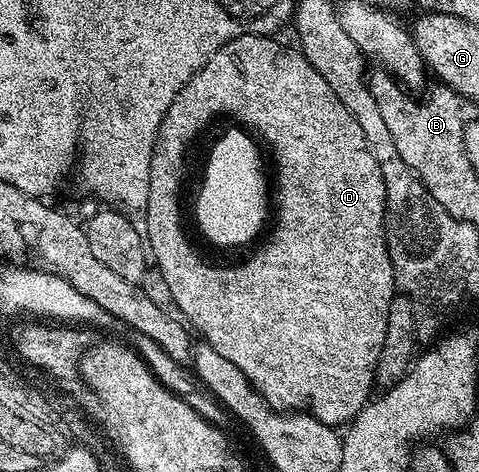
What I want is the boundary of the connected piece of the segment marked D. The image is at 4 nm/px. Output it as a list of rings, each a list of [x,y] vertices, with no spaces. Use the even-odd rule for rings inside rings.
[[[239,33],[239,34],[238,34],[238,35],[237,35],[237,36],[235,36],[235,38],[233,38],[233,40],[232,40],[232,41],[231,41],[231,42],[225,42],[225,44],[224,44],[224,45],[223,45],[223,48],[222,48],[222,49],[221,49],[221,51],[220,51],[220,52],[218,52],[218,53],[217,53],[217,58],[215,58],[215,59],[213,59],[213,60],[209,60],[209,62],[207,62],[207,63],[205,63],[205,64],[204,64],[204,68],[200,68],[200,72],[199,72],[199,73],[198,73],[198,74],[197,74],[197,75],[196,75],[196,76],[192,76],[192,80],[188,80],[188,84],[184,84],[184,88],[180,88],[180,92],[179,92],[179,93],[178,93],[178,95],[177,95],[177,96],[176,96],[176,100],[172,100],[172,104],[171,104],[171,105],[170,105],[170,107],[169,107],[169,108],[168,108],[168,112],[167,112],[167,113],[166,113],[166,115],[165,115],[165,116],[164,116],[164,120],[163,120],[163,121],[162,121],[162,123],[161,123],[161,124],[160,124],[160,128],[159,128],[159,129],[158,129],[158,138],[157,138],[157,139],[156,139],[156,141],[155,141],[155,142],[154,142],[154,155],[153,155],[153,156],[152,156],[152,164],[151,164],[151,165],[150,165],[150,183],[149,183],[149,184],[148,184],[148,204],[147,204],[147,205],[146,205],[146,208],[145,208],[145,211],[144,211],[144,217],[146,217],[146,226],[145,226],[145,225],[144,225],[144,237],[145,237],[145,240],[146,240],[146,244],[147,244],[147,247],[148,247],[148,254],[149,254],[149,257],[150,257],[150,258],[151,258],[151,259],[152,259],[152,262],[153,262],[153,265],[154,265],[154,266],[155,266],[155,267],[156,267],[156,268],[157,268],[157,269],[158,269],[158,271],[159,271],[159,272],[160,272],[160,276],[164,276],[164,280],[165,280],[165,282],[166,282],[166,283],[167,283],[167,284],[168,284],[168,292],[172,292],[172,300],[176,300],[176,304],[177,304],[177,305],[178,305],[178,307],[179,307],[179,308],[180,308],[180,312],[184,312],[184,316],[185,316],[185,317],[186,317],[186,322],[187,322],[187,323],[189,323],[189,325],[190,325],[190,326],[191,326],[191,327],[193,327],[193,329],[194,329],[194,330],[195,330],[195,331],[197,331],[197,330],[196,330],[196,329],[198,329],[198,330],[199,330],[199,332],[200,332],[200,333],[202,333],[202,335],[200,335],[200,338],[201,338],[201,341],[203,341],[203,342],[207,342],[207,344],[209,344],[209,345],[210,345],[210,346],[211,346],[211,347],[212,347],[212,348],[216,348],[216,352],[220,352],[220,356],[224,356],[224,360],[228,360],[228,361],[229,361],[229,362],[230,362],[230,363],[231,363],[231,364],[232,364],[232,365],[234,365],[234,366],[235,366],[235,367],[236,367],[236,368],[240,368],[240,372],[244,372],[244,376],[245,376],[245,377],[246,377],[246,379],[248,379],[248,380],[249,380],[249,381],[250,381],[250,383],[252,383],[252,384],[253,384],[253,386],[254,386],[254,388],[255,388],[255,390],[257,390],[257,391],[258,391],[258,394],[259,394],[259,395],[260,395],[260,396],[261,396],[261,397],[262,397],[262,398],[265,398],[265,399],[266,399],[266,403],[268,403],[268,405],[270,405],[270,406],[272,406],[272,407],[274,407],[274,409],[276,409],[276,410],[281,410],[281,411],[283,411],[283,412],[301,412],[301,413],[303,413],[303,414],[310,414],[310,415],[312,415],[312,417],[313,417],[313,418],[315,418],[315,419],[316,419],[316,420],[320,420],[320,421],[321,421],[321,422],[323,422],[323,423],[324,423],[324,424],[325,424],[325,425],[326,425],[326,426],[333,426],[333,427],[335,427],[335,428],[342,428],[342,427],[345,427],[345,426],[346,426],[346,425],[347,425],[347,424],[349,424],[349,423],[350,423],[350,422],[351,422],[351,420],[352,420],[352,419],[354,419],[354,417],[356,417],[356,416],[357,416],[357,415],[358,415],[358,414],[359,414],[359,412],[360,412],[360,411],[362,411],[362,410],[363,410],[363,408],[365,408],[365,407],[366,407],[366,403],[367,403],[367,402],[369,402],[369,401],[371,401],[371,398],[372,398],[372,393],[371,393],[371,394],[370,394],[370,386],[371,386],[371,387],[373,387],[373,386],[374,386],[374,385],[375,385],[375,381],[374,381],[374,373],[375,373],[375,372],[376,372],[376,360],[377,360],[377,359],[378,359],[378,357],[379,357],[379,356],[380,356],[380,348],[384,348],[384,332],[385,332],[385,331],[386,331],[386,329],[387,329],[387,328],[388,328],[388,308],[389,308],[389,307],[390,307],[390,305],[391,305],[391,304],[392,304],[392,300],[393,300],[393,299],[394,299],[394,297],[395,297],[395,296],[396,296],[396,287],[395,287],[395,284],[394,284],[394,273],[393,273],[393,272],[392,272],[392,260],[391,260],[391,259],[390,259],[390,256],[389,256],[389,254],[388,254],[388,248],[387,248],[387,247],[386,247],[386,193],[385,193],[385,192],[384,192],[384,176],[380,176],[380,164],[376,164],[376,156],[372,156],[372,152],[371,152],[371,151],[370,151],[370,149],[369,149],[369,148],[368,148],[368,140],[364,140],[364,132],[363,132],[363,131],[362,131],[362,129],[360,129],[360,124],[356,124],[356,116],[352,116],[352,112],[348,112],[348,108],[344,108],[344,104],[340,104],[340,96],[336,96],[336,92],[332,92],[332,88],[331,88],[331,87],[330,87],[330,85],[329,85],[329,84],[328,84],[328,80],[324,80],[324,76],[320,76],[320,72],[316,72],[316,68],[312,68],[312,64],[311,64],[311,63],[310,63],[310,61],[308,61],[308,59],[307,59],[307,58],[305,58],[305,56],[304,56],[304,55],[303,55],[303,54],[301,54],[301,53],[300,53],[300,52],[299,52],[299,51],[298,51],[298,50],[297,50],[297,49],[294,49],[294,50],[289,50],[289,48],[288,48],[288,47],[286,47],[286,46],[285,46],[285,44],[284,44],[284,43],[282,43],[282,42],[277,42],[277,40],[276,40],[276,39],[274,39],[274,38],[265,38],[265,36],[264,36],[264,35],[262,35],[262,34],[242,34],[242,33]],[[221,114],[223,114],[223,116],[224,116],[224,117],[226,117],[226,118],[235,118],[235,120],[233,120],[233,121],[234,121],[234,122],[235,122],[235,123],[237,123],[237,125],[238,125],[238,126],[239,126],[239,127],[242,127],[242,128],[249,128],[249,129],[250,129],[250,130],[251,130],[251,131],[253,131],[253,133],[254,133],[254,134],[255,134],[255,135],[257,135],[257,137],[258,137],[258,138],[259,138],[259,139],[261,139],[261,141],[262,141],[262,142],[263,142],[263,140],[264,140],[264,141],[266,141],[266,142],[267,142],[267,144],[268,144],[268,145],[270,145],[270,146],[274,146],[274,145],[276,145],[276,144],[277,144],[277,142],[278,142],[278,130],[277,130],[277,128],[276,128],[276,127],[274,127],[274,125],[276,125],[276,124],[277,124],[277,122],[278,122],[278,121],[280,121],[280,120],[281,120],[281,118],[282,118],[282,122],[283,122],[283,126],[282,126],[282,130],[283,130],[283,132],[284,132],[284,133],[286,133],[286,142],[287,142],[287,144],[288,144],[288,145],[290,145],[290,146],[286,146],[286,147],[284,147],[284,148],[283,148],[283,150],[282,150],[282,158],[283,158],[283,162],[282,162],[282,163],[280,163],[280,164],[279,164],[279,166],[278,166],[278,211],[276,211],[276,209],[275,209],[275,210],[274,210],[274,211],[273,211],[273,214],[272,214],[272,225],[271,225],[271,226],[270,226],[270,227],[269,227],[269,230],[268,230],[268,234],[269,234],[269,232],[270,232],[270,239],[268,239],[268,240],[267,240],[267,242],[266,242],[266,243],[264,243],[264,244],[263,244],[263,246],[262,246],[262,247],[260,247],[260,248],[259,248],[259,250],[258,250],[258,251],[256,251],[256,252],[255,252],[255,254],[254,254],[254,255],[252,255],[252,256],[251,256],[251,258],[246,258],[246,259],[244,259],[244,260],[243,260],[243,262],[238,262],[238,263],[236,263],[236,264],[235,264],[235,266],[213,266],[213,264],[212,264],[212,263],[210,263],[210,262],[205,262],[205,260],[204,260],[204,259],[202,259],[202,258],[201,258],[201,256],[200,256],[200,255],[198,255],[198,254],[197,254],[197,252],[196,252],[196,251],[194,251],[194,246],[193,246],[193,244],[192,244],[192,243],[190,243],[190,238],[189,238],[189,236],[188,236],[188,235],[186,235],[186,230],[185,230],[185,228],[184,228],[184,227],[182,227],[182,206],[181,206],[181,204],[180,204],[180,203],[178,203],[178,193],[180,193],[180,192],[181,192],[181,190],[182,190],[182,169],[184,169],[184,168],[185,168],[185,166],[186,166],[186,149],[188,149],[188,148],[189,148],[189,146],[190,146],[190,141],[192,141],[192,140],[193,140],[193,138],[194,138],[194,137],[196,137],[196,136],[197,136],[197,134],[198,134],[198,133],[200,133],[200,132],[201,132],[201,130],[202,130],[202,129],[204,129],[204,128],[205,128],[205,126],[206,126],[206,125],[208,125],[208,124],[209,124],[209,122],[210,122],[210,121],[212,121],[212,120],[213,120],[213,118],[218,118],[218,117],[220,117],[220,116],[221,116]],[[298,178],[299,178],[299,180],[300,180],[300,181],[302,181],[302,186],[303,186],[303,188],[304,188],[304,189],[306,189],[306,194],[307,194],[307,195],[306,195],[306,194],[294,194],[294,185],[296,185],[296,184],[297,184],[297,182],[298,182]]]

